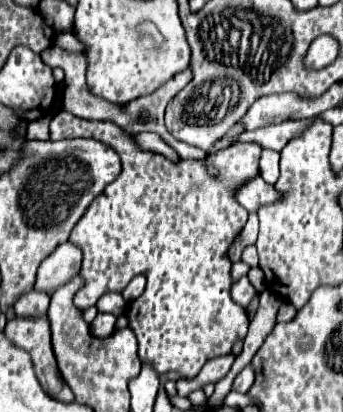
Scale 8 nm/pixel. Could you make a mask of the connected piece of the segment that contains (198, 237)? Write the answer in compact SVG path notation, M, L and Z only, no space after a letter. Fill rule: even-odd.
M64 111L54 115L50 123L50 139L60 141L74 137L98 139L112 147L122 159L122 173L102 191L102 195L94 199L70 235L70 241L84 253L80 273L86 279L86 287L76 293L74 305L78 309L88 309L96 305L104 293L120 293L132 277L146 275L146 291L138 297L138 301L132 301L128 315L130 329L138 337L140 361L154 365L160 375L176 371L192 379L200 373L206 361L228 355L234 341L246 337L248 331L248 315L244 307L236 305L230 297L232 261L228 259L226 251L248 219L248 211L234 201L234 191L240 183L252 179L258 173L258 159L262 149L254 143L238 143L216 153L214 157L206 157L204 161L180 161L176 165L158 153L140 149L132 135L120 131L118 125L110 121L86 121ZM212 163L220 171L218 179L212 179L206 173L206 167Z

